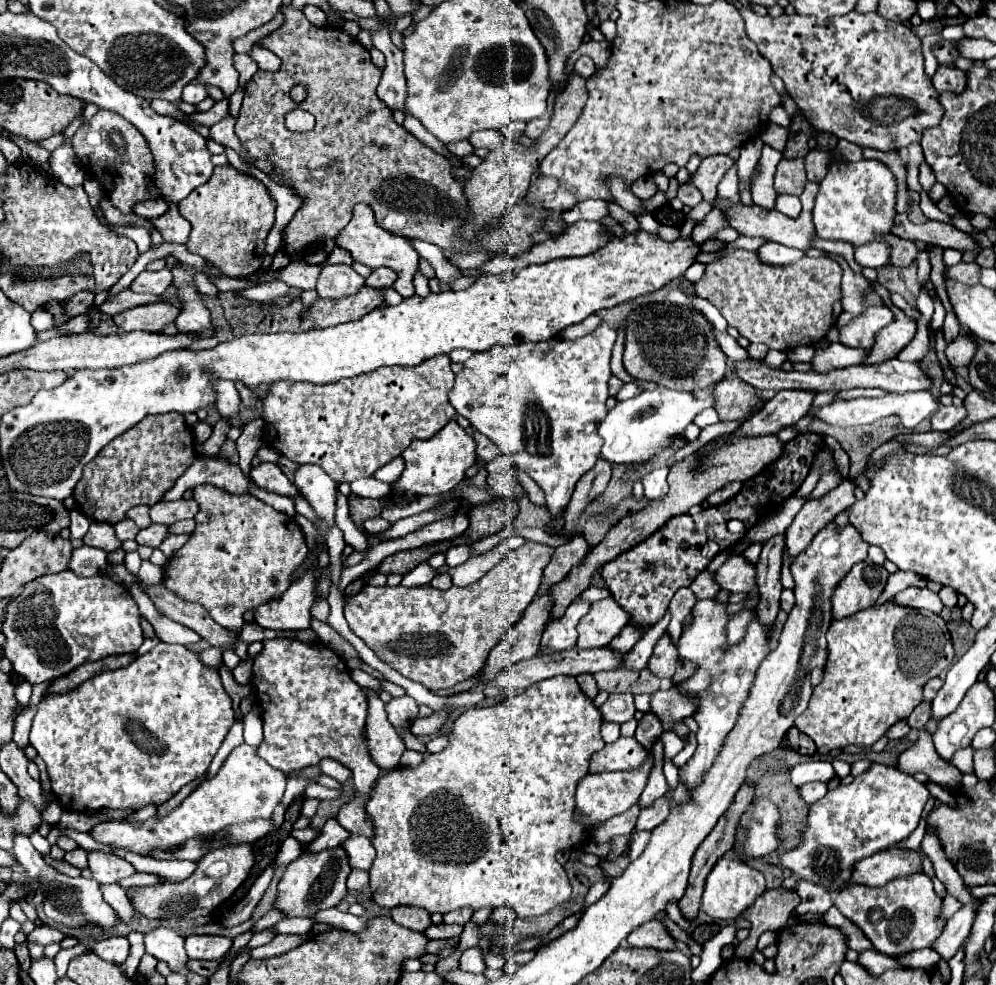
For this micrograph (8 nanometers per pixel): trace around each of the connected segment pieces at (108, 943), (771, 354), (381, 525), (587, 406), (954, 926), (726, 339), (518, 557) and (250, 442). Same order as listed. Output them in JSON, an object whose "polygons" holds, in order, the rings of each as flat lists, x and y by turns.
{"polygons":[[[125,936,111,937,97,943,93,952,103,960,121,965,129,955,130,944]],[[768,350,766,358,756,360,756,362,758,362,758,364,766,364,766,366,770,366,770,368,780,368,782,362,786,362,786,354,784,354,784,352,778,352,778,350]],[[376,516,376,518,370,518,370,520,364,522,364,530,366,530,366,532,384,532,384,530,388,530,390,526,392,526,392,524,386,522,382,516]],[[600,324,582,340,552,338,546,342,524,342,490,348,464,362,464,368,460,374,456,374,454,388,450,390,450,404,456,408,456,412,466,416,472,428,488,436,502,452,508,452,516,466,544,490,546,506,552,514,552,520,546,526,548,532,552,528,562,528,560,512,566,508,576,482,600,460,600,448,604,440,598,434,598,426,608,414,606,400,614,342,616,330,612,330,608,324]],[[960,908,946,922,942,934,932,942,932,950,936,950,940,958,948,962,958,952,964,938,968,936,968,928,972,928,972,908]],[[714,330,714,332,716,332,716,338,718,338,720,346,722,346,722,348,726,350,726,354,730,356,730,360,754,360,754,358,748,354,748,350,742,348,732,336,722,334,722,332,718,332,718,330]],[[528,542,518,550,512,550,502,562,498,562,488,574,470,586,452,586,448,590,438,590,430,584,406,588,406,586,364,586,352,602,344,608,344,616,350,624,350,630,370,646,376,656,398,670,402,676,426,686,428,690,444,690,454,684,470,678,486,664,488,652,498,644,500,636,508,630,510,624,520,618,524,608,532,602,540,580,542,570,554,554,552,546]],[[252,420,248,426,244,426,242,436,236,440,238,452,240,452,238,466,242,468,242,472,248,480,250,480,250,470,252,470,250,462,252,462,256,450,262,446,262,428,264,428,262,420]]]}

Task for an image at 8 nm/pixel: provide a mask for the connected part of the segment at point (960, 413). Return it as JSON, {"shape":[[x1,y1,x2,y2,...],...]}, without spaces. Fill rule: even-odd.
{"shape":[[944,406,940,412,936,412,936,416,932,416,932,430,952,430,960,420,964,420,964,416,964,406]]}

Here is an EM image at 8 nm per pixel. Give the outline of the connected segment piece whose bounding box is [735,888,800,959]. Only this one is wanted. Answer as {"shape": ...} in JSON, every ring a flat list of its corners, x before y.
{"shape":[[774,888,758,896,758,900,742,912,742,918,750,920,749,937,735,947,735,957,750,959,758,939,766,930,780,930,788,924,792,910,798,906,800,896,792,890]]}

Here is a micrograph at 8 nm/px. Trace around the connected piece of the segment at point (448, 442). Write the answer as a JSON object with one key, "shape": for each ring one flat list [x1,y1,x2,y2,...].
{"shape":[[450,420,436,436,428,440,414,440,402,454,406,460,406,470,400,480,392,486,392,498,396,500,414,500,422,494,444,494,450,492,464,476,466,470,476,462,476,444,472,436,456,420]]}

